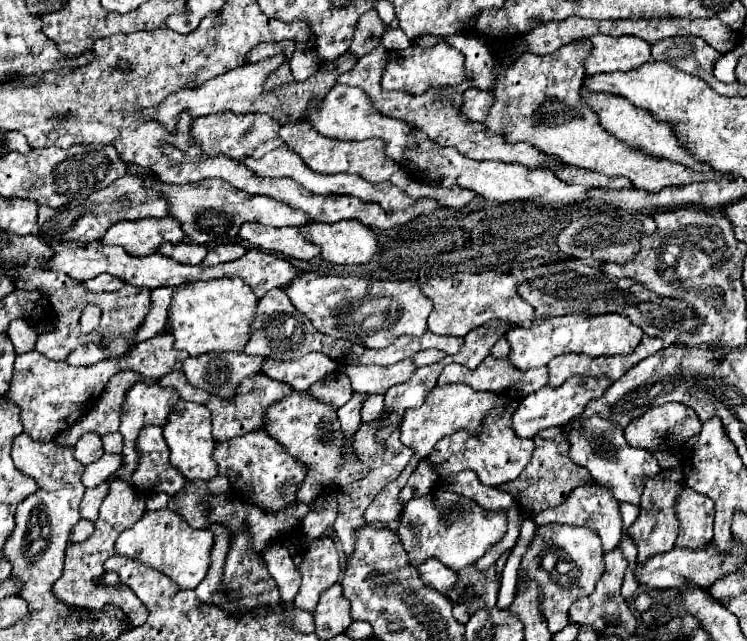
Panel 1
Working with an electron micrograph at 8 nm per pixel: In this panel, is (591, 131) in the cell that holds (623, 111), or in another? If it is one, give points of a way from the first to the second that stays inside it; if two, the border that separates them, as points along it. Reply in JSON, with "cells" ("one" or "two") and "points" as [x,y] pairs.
{"cells":"two","points":[[585,103],[597,113],[600,125],[609,134],[626,142]]}

